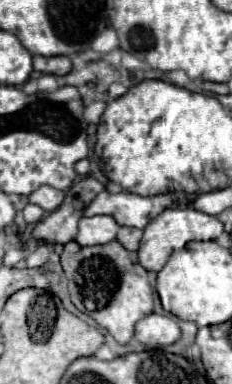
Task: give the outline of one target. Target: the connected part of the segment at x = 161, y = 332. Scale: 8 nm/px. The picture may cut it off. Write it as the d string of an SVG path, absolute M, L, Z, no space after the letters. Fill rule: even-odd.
M147 271L147 279L153 289L153 313L143 317L135 325L135 339L147 345L149 349L157 349L157 347L175 343L181 337L181 329L177 325L177 320L179 320L177 317L162 315L165 312L153 285L153 281L156 281L156 274Z

